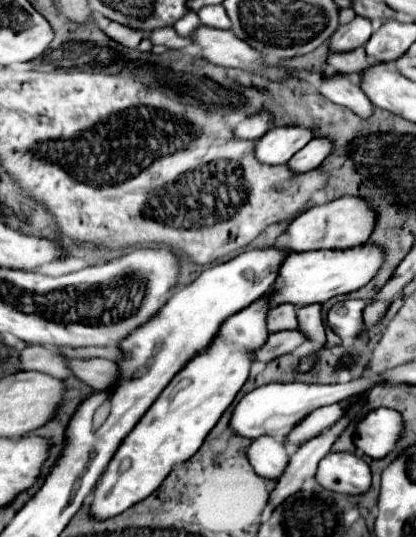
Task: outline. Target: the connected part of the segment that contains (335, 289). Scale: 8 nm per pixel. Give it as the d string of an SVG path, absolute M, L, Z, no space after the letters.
M359 245L347 251L305 251L305 253L289 253L281 263L275 283L269 289L269 303L283 305L291 303L295 307L305 307L313 303L325 303L335 295L351 293L371 281L377 269L383 263L383 251L371 245Z

